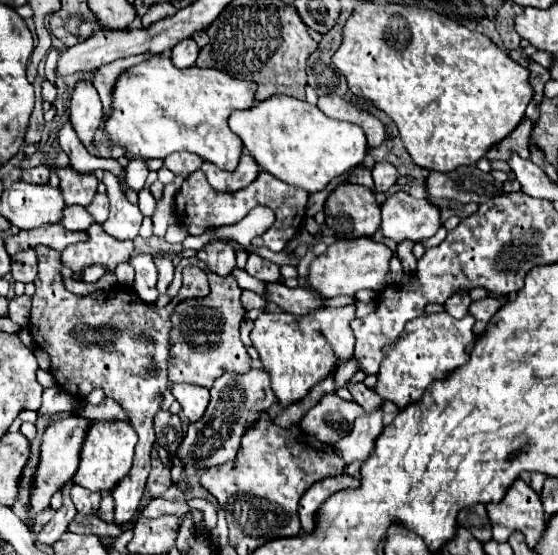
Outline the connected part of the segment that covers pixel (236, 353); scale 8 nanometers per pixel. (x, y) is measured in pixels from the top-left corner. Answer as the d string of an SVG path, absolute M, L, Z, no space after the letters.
M206 270L210 280L210 296L204 300L186 300L176 306L172 316L172 334L170 334L170 360L168 360L168 380L172 384L186 382L204 388L212 388L214 380L224 372L244 374L250 370L250 356L240 342L240 320L244 320L244 306L240 302L242 288L234 276L220 278Z

